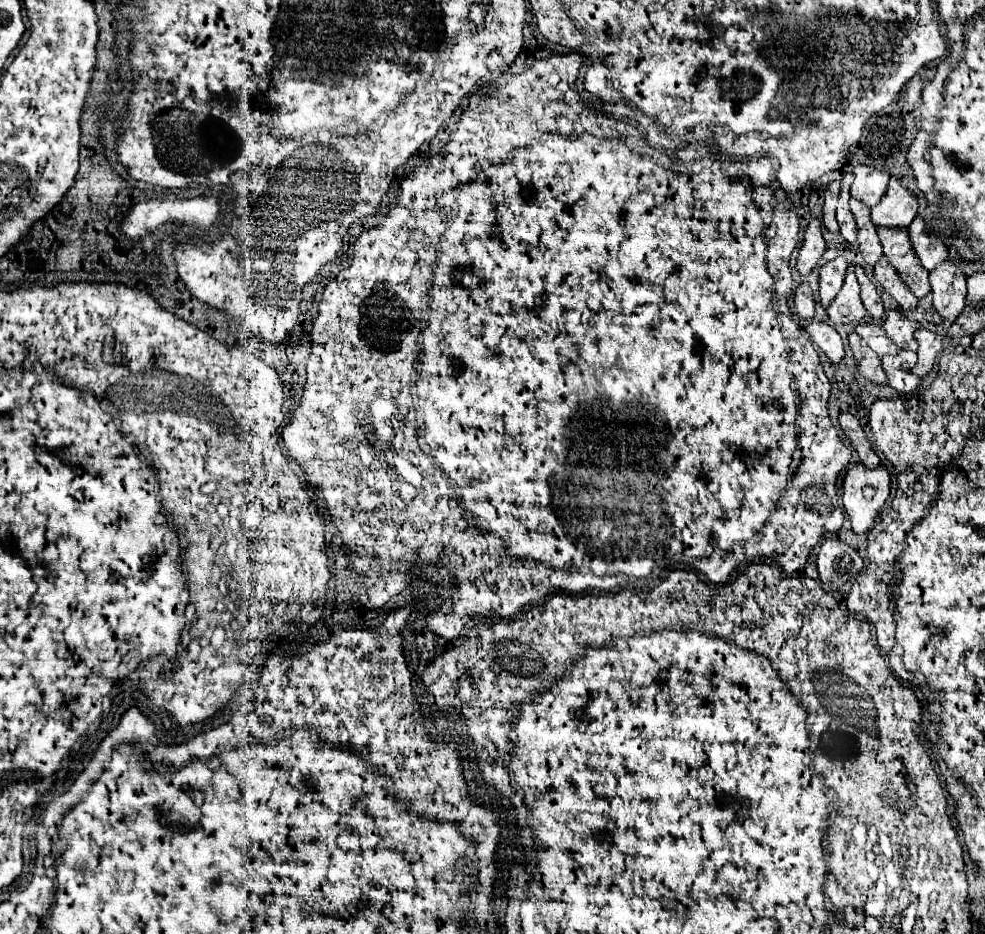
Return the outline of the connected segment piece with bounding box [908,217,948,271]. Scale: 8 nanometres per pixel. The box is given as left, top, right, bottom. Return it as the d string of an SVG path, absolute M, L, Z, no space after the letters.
M916 217L908 229L910 229L912 247L918 255L918 259L922 261L924 269L932 271L932 267L936 267L936 263L940 263L948 257L948 247L942 243L940 237L936 237L932 233L932 229L928 227L928 223L922 217Z

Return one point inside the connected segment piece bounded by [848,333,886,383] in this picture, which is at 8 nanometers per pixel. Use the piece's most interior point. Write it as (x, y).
(870, 365)

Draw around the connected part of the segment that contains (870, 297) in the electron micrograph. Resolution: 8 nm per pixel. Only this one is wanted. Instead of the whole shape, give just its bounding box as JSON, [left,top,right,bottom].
[856,265,884,319]

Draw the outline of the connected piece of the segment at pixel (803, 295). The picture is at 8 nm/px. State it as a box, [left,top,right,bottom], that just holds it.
[794,283,816,319]

